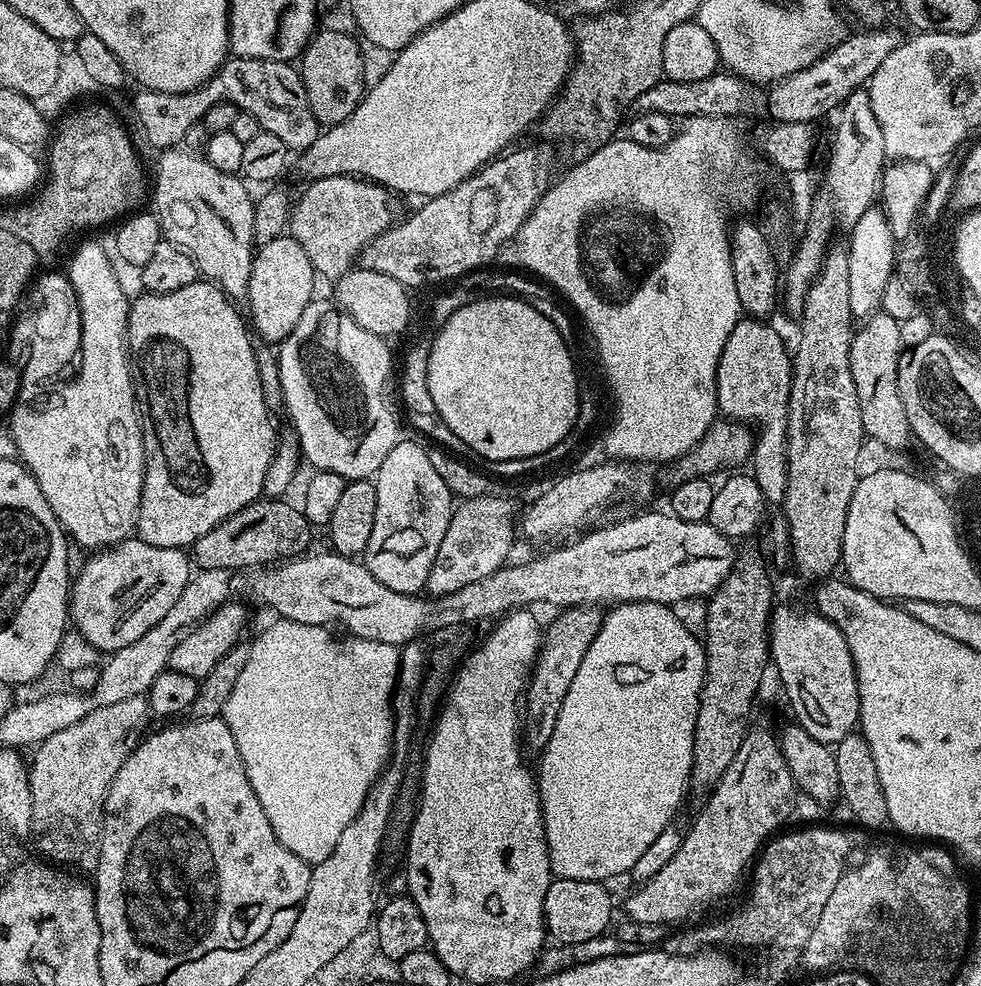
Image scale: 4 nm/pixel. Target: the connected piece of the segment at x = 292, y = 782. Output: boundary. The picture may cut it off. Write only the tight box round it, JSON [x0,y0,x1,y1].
[222,619,400,866]

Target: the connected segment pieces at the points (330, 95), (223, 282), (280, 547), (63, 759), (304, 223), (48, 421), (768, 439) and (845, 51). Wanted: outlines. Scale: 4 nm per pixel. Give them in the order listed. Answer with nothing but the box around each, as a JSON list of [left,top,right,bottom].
[[298,28,366,126],[152,148,255,302],[190,498,313,574],[28,696,150,873],[286,176,397,282],[10,244,144,550],[715,316,792,506],[768,26,906,122]]

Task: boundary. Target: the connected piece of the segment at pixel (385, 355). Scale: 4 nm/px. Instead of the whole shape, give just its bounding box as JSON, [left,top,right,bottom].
[275,298,402,481]

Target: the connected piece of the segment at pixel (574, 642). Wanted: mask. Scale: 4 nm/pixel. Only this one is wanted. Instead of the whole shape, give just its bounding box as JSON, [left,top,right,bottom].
[522,607,602,754]

